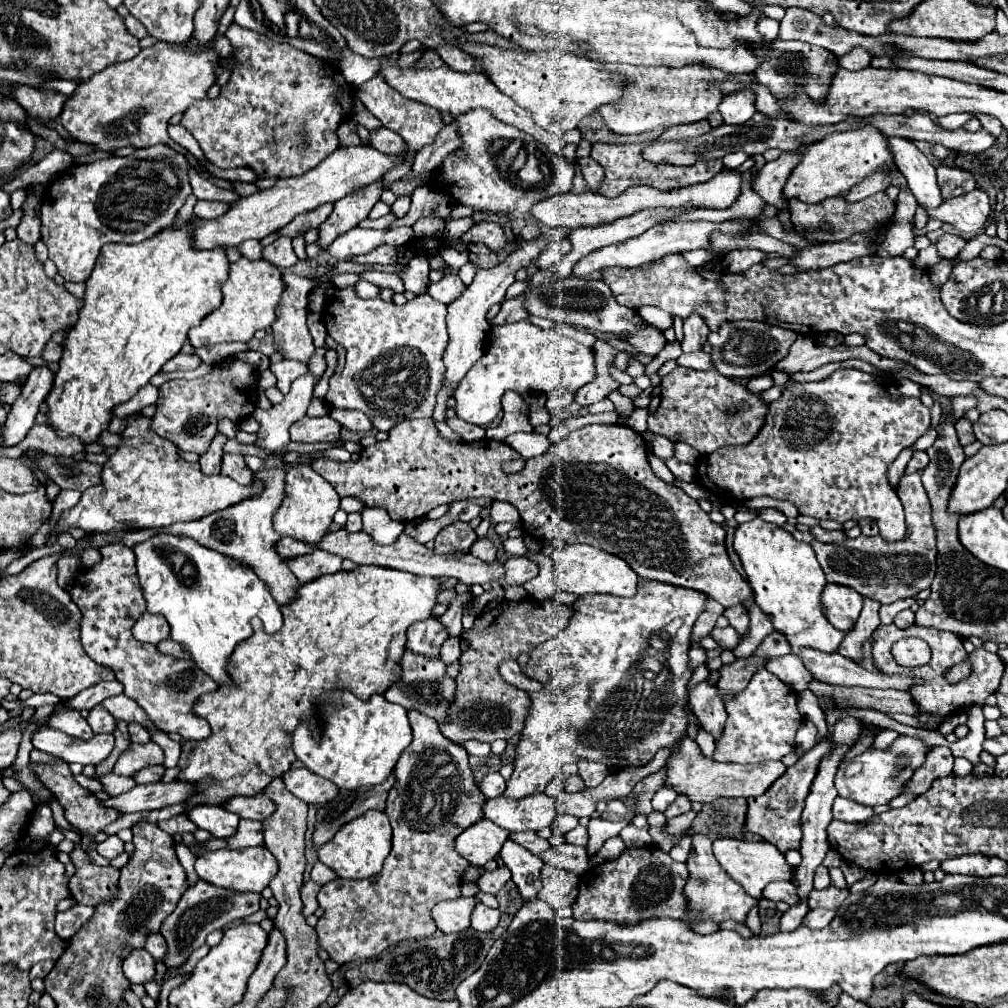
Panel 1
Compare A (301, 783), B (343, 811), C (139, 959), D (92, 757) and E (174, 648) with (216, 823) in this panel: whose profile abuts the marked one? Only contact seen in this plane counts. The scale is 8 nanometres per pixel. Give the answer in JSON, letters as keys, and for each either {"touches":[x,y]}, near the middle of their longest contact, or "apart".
{"A":"apart","B":"apart","C":"apart","D":"apart","E":"apart"}

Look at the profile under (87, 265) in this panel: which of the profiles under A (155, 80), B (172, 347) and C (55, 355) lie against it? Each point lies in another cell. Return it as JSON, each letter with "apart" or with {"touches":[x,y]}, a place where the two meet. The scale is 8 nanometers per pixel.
{"A":{"touches":[170,147]},"B":{"touches":[125,243]},"C":"apart"}

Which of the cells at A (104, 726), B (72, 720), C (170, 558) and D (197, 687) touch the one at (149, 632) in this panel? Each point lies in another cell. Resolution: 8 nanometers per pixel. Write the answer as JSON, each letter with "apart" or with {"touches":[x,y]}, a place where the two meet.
{"A":"apart","B":"apart","C":{"touches":[164,618]},"D":{"touches":[136,638]}}

